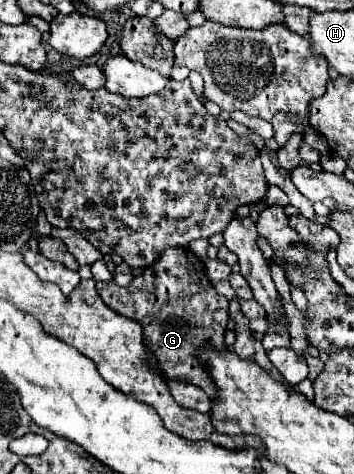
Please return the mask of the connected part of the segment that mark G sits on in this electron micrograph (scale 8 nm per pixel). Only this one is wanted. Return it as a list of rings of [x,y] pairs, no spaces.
[[[168,247],[160,255],[160,259],[154,265],[146,267],[142,275],[134,277],[128,287],[120,287],[114,281],[108,281],[108,283],[96,281],[96,289],[98,289],[98,293],[102,293],[102,301],[110,309],[114,309],[116,313],[122,313],[124,317],[138,321],[144,327],[146,347],[154,355],[152,367],[160,375],[164,375],[168,381],[176,379],[176,381],[192,383],[192,385],[200,387],[210,399],[214,399],[214,383],[210,383],[210,375],[206,375],[206,369],[198,363],[196,351],[204,341],[212,341],[218,349],[224,349],[222,331],[226,331],[226,325],[228,325],[228,301],[226,301],[226,297],[222,297],[214,291],[210,279],[206,279],[204,263],[190,249]]]

